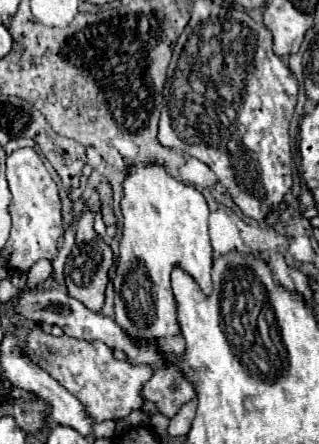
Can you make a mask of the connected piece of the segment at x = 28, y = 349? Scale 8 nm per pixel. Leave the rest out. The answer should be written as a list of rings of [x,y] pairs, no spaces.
[[[30,326],[26,336],[24,354],[42,370],[46,370],[60,386],[64,386],[70,394],[74,394],[94,422],[104,420],[120,420],[128,416],[132,410],[142,406],[142,384],[148,382],[154,374],[148,366],[132,366],[130,362],[120,362],[112,356],[112,350],[102,342],[78,340],[72,336],[54,338],[46,334],[42,326]]]

